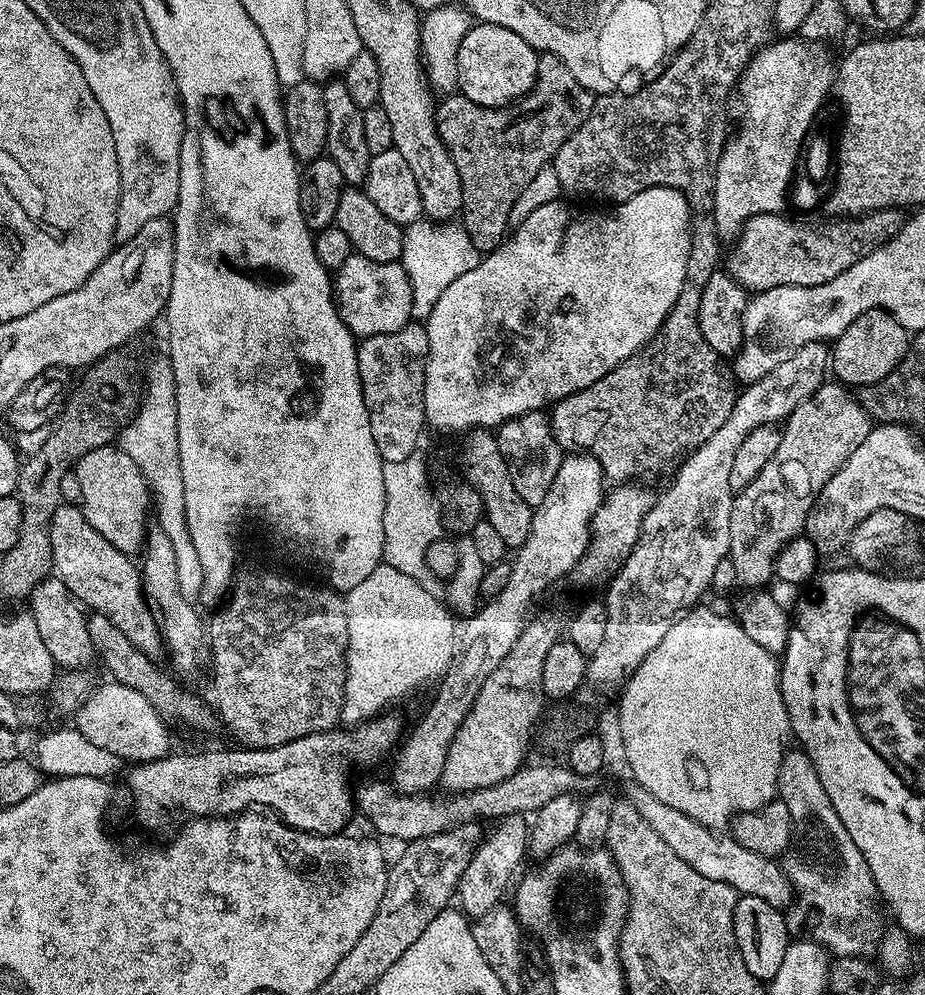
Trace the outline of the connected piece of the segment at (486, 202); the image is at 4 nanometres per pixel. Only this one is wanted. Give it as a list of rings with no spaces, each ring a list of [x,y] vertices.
[[[547,54],[540,56],[536,81],[526,95],[521,96],[515,104],[502,108],[483,108],[478,102],[470,102],[470,98],[459,94],[448,94],[444,100],[435,105],[436,132],[440,141],[446,146],[450,158],[454,158],[454,166],[458,166],[458,178],[462,182],[462,206],[460,216],[470,242],[482,254],[493,252],[497,246],[503,244],[509,231],[510,210],[514,210],[514,202],[518,202],[518,194],[530,186],[534,174],[538,170],[549,167],[555,161],[558,150],[574,130],[586,122],[596,105],[596,96],[586,90],[570,74],[570,70],[557,56]]]

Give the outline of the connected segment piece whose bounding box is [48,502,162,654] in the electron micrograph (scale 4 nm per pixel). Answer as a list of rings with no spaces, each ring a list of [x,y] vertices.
[[[61,502],[48,523],[52,572],[70,590],[70,594],[81,605],[97,608],[110,622],[112,628],[122,630],[136,648],[146,653],[161,651],[162,635],[157,617],[142,591],[142,572],[131,555],[119,552],[90,522],[86,522],[83,511],[77,505]]]

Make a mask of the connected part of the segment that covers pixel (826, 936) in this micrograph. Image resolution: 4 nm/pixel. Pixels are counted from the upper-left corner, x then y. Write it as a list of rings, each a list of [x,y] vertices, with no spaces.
[[[785,751],[776,783],[776,795],[790,810],[792,827],[799,839],[804,839],[804,852],[793,851],[786,863],[793,893],[798,897],[798,902],[786,912],[789,933],[821,944],[833,957],[871,957],[877,951],[886,923],[885,917],[880,917],[882,901],[872,871],[866,866],[866,858],[862,858],[862,850],[850,838],[850,830],[838,818],[834,802],[830,802],[822,778],[818,778],[818,770],[814,770],[805,752],[792,751]]]

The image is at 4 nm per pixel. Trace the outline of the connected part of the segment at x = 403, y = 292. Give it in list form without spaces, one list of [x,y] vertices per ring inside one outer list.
[[[353,254],[350,258],[346,258],[346,262],[342,262],[342,266],[340,268],[335,269],[334,295],[336,298],[336,309],[340,311],[342,322],[346,322],[346,326],[351,330],[352,335],[357,338],[373,336],[374,334],[390,334],[394,330],[402,330],[402,326],[406,326],[413,319],[412,287],[410,286],[410,278],[406,274],[404,267],[402,267],[399,262],[370,262],[370,258]]]

